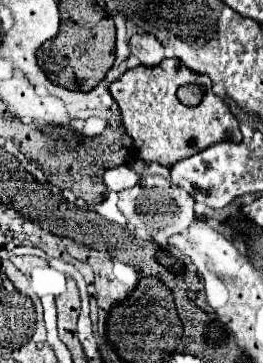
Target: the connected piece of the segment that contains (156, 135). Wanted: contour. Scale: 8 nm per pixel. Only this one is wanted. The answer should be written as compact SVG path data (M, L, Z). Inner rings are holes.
M164 59L156 67L140 65L126 71L118 81L110 85L110 93L120 105L122 125L126 127L126 133L134 139L138 157L144 163L156 161L164 167L172 167L180 159L186 159L214 143L242 141L238 121L224 105L224 101L212 93L212 81L208 81L208 77L200 73L192 73L176 59ZM186 83L198 83L202 87L204 101L198 107L186 107L178 101L176 89Z

